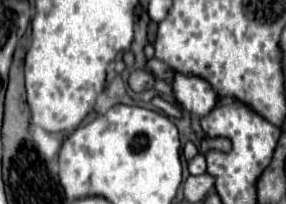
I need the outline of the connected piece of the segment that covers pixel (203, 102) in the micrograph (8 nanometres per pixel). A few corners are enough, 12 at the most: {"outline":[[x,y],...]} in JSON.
{"outline":[[174,73],[180,107],[198,117],[216,103],[202,77]]}

